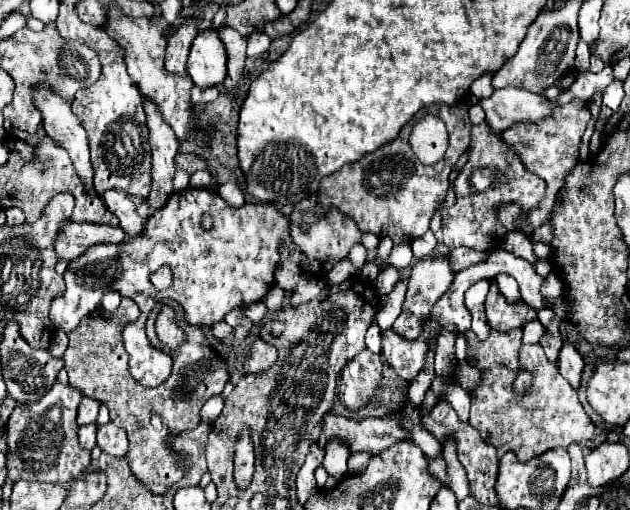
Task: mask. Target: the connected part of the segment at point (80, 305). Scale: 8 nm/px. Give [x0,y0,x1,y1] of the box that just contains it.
[49,188,307,387]

